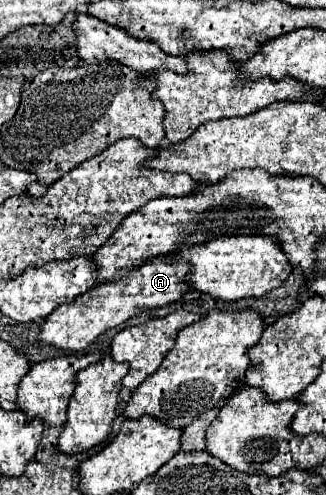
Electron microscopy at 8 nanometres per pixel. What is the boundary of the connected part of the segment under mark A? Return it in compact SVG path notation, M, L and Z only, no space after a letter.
M155 257L143 263L139 269L131 271L125 279L97 285L89 289L85 295L77 297L73 303L57 307L41 325L39 341L45 341L49 345L55 345L57 349L67 351L83 351L87 345L91 345L103 331L113 329L121 325L123 321L155 307L165 307L183 297L183 293L189 289L187 275L191 271L191 265L187 261L171 261L167 257Z

